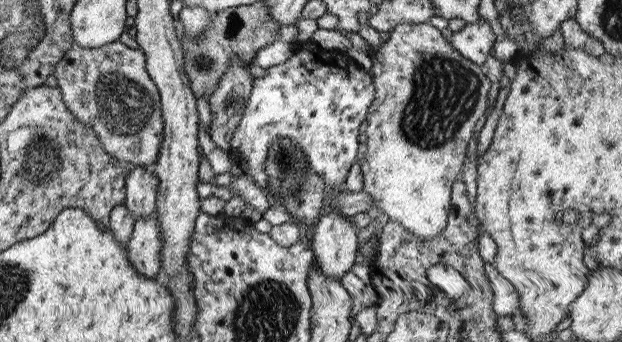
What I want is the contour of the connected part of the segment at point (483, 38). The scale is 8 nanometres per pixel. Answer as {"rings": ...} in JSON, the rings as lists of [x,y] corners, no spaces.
{"rings":[[[480,17],[475,23],[466,23],[463,28],[452,33],[448,44],[468,61],[483,66],[494,42],[490,24]]]}

